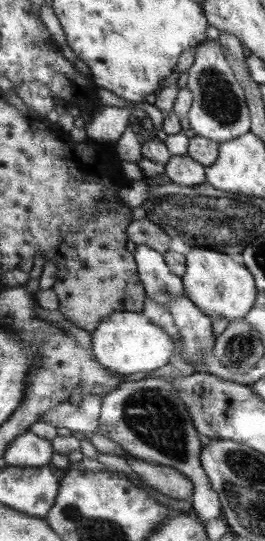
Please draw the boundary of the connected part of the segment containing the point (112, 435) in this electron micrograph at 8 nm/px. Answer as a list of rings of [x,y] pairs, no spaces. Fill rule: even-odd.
[[[154,377],[154,378],[142,378],[141,380],[139,381],[124,381],[123,383],[119,383],[119,385],[117,385],[115,387],[115,389],[113,389],[111,391],[111,393],[109,393],[108,395],[104,395],[102,397],[102,403],[101,403],[101,414],[100,414],[100,417],[99,417],[99,429],[97,429],[97,431],[94,431],[93,433],[88,433],[87,434],[87,437],[89,439],[91,439],[92,435],[94,435],[94,433],[99,433],[99,434],[103,434],[104,436],[106,437],[109,437],[112,441],[116,441],[116,443],[118,443],[118,445],[120,445],[120,447],[123,447],[123,449],[130,455],[134,456],[134,458],[137,458],[137,459],[140,459],[140,460],[144,460],[145,462],[155,462],[156,464],[162,464],[162,465],[165,465],[165,466],[174,466],[178,471],[181,471],[186,477],[188,477],[188,479],[191,479],[191,482],[194,484],[194,493],[193,493],[193,496],[191,497],[190,501],[187,503],[189,506],[191,506],[191,509],[194,510],[194,512],[197,514],[198,516],[198,519],[199,519],[199,522],[202,524],[202,525],[206,525],[208,523],[208,521],[212,521],[212,519],[216,519],[216,517],[221,517],[223,515],[223,506],[222,504],[220,503],[220,500],[219,500],[219,494],[218,493],[214,493],[214,488],[213,487],[210,487],[210,483],[208,483],[208,476],[206,475],[206,471],[204,471],[204,468],[202,466],[202,459],[201,459],[201,447],[200,447],[200,441],[198,441],[198,437],[196,437],[196,430],[197,428],[195,427],[195,424],[194,424],[194,420],[191,418],[191,414],[190,412],[187,410],[187,406],[186,404],[183,403],[183,400],[179,398],[179,395],[177,394],[177,391],[175,390],[175,387],[173,387],[173,385],[167,381],[167,378],[166,377]]]

